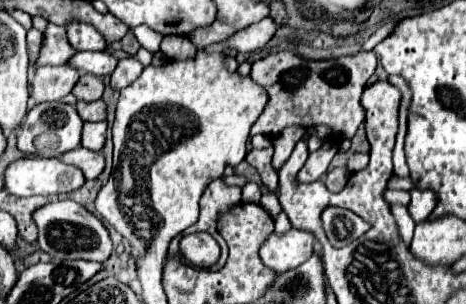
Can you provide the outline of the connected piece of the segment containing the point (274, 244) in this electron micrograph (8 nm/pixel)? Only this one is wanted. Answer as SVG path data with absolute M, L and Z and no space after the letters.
M289 228L285 234L273 232L259 248L259 256L265 266L287 272L307 262L313 254L313 234L297 228Z

